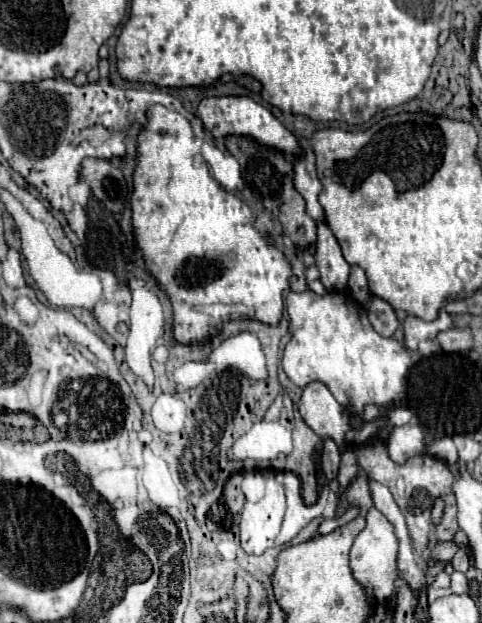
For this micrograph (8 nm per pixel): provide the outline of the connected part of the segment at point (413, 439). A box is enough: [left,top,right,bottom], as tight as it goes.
[387,425,423,465]

